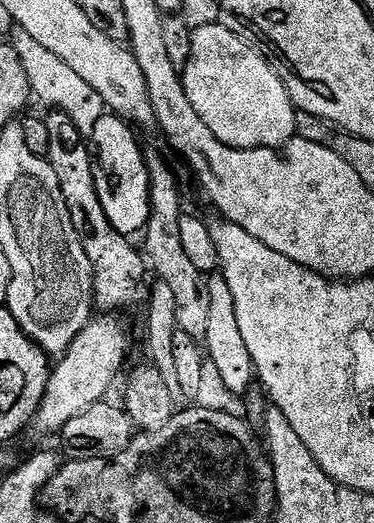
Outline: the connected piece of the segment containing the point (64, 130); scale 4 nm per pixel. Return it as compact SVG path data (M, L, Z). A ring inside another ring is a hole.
M61 110L46 113L44 120L51 144L49 163L51 168L55 168L59 188L63 188L63 200L67 200L67 212L71 212L71 224L75 224L83 252L87 252L87 260L91 260L93 265L93 300L96 309L101 312L121 312L117 310L129 310L140 302L142 305L147 294L147 262L142 251L138 247L137 251L128 237L111 226L107 212L103 212L103 204L99 204L93 155L86 135L81 134L79 128L75 128L75 120Z

